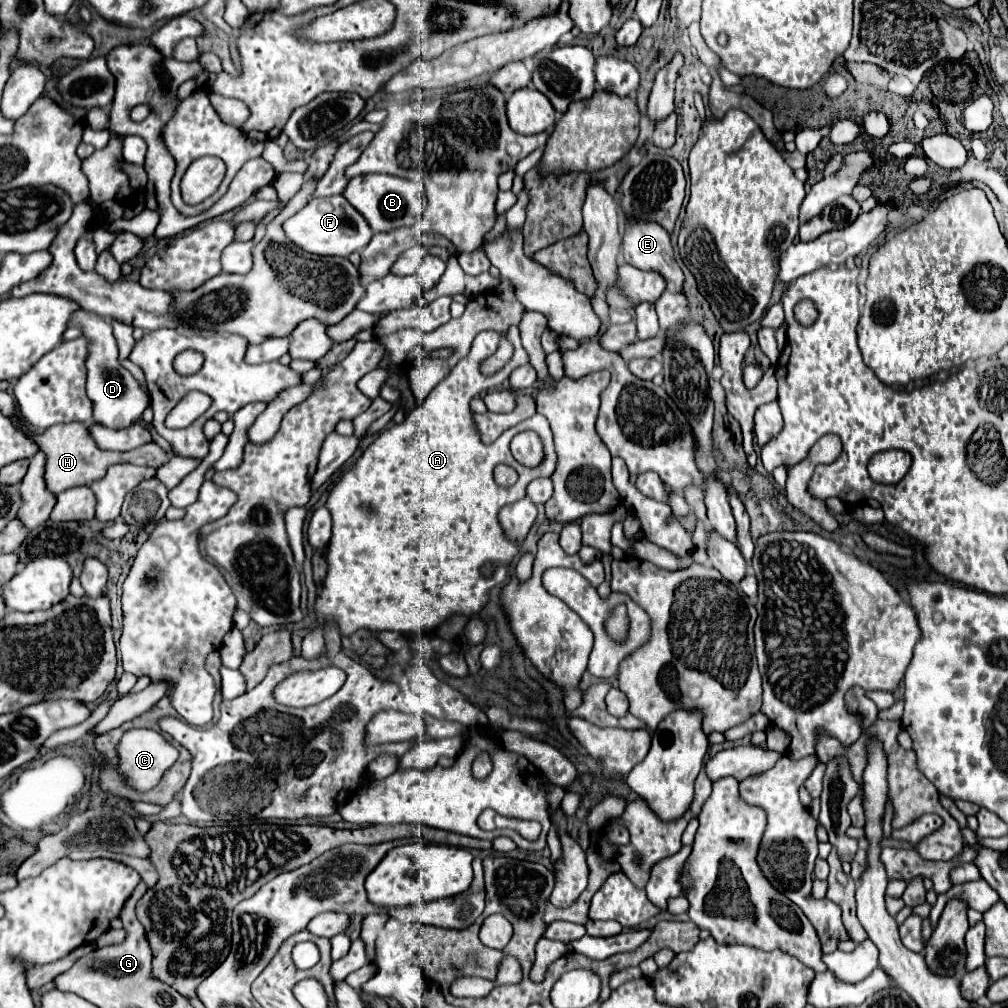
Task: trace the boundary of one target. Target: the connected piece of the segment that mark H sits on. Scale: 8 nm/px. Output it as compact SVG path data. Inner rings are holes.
M62 423L62 425L52 425L41 435L32 434L33 440L38 443L38 447L46 455L46 465L44 465L44 481L50 493L58 495L60 491L66 491L70 487L78 485L90 485L96 479L102 479L106 475L108 465L112 463L136 463L136 465L148 465L152 469L162 467L168 463L170 455L156 443L146 443L144 447L138 447L136 451L128 453L110 453L102 451L96 447L92 441L88 427L84 423Z

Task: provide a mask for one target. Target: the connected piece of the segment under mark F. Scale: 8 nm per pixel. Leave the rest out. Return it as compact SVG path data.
M342 195L312 199L302 211L284 221L284 231L286 237L300 249L316 255L336 255L336 257L350 257L354 251L362 251L374 235L370 233L366 219Z

